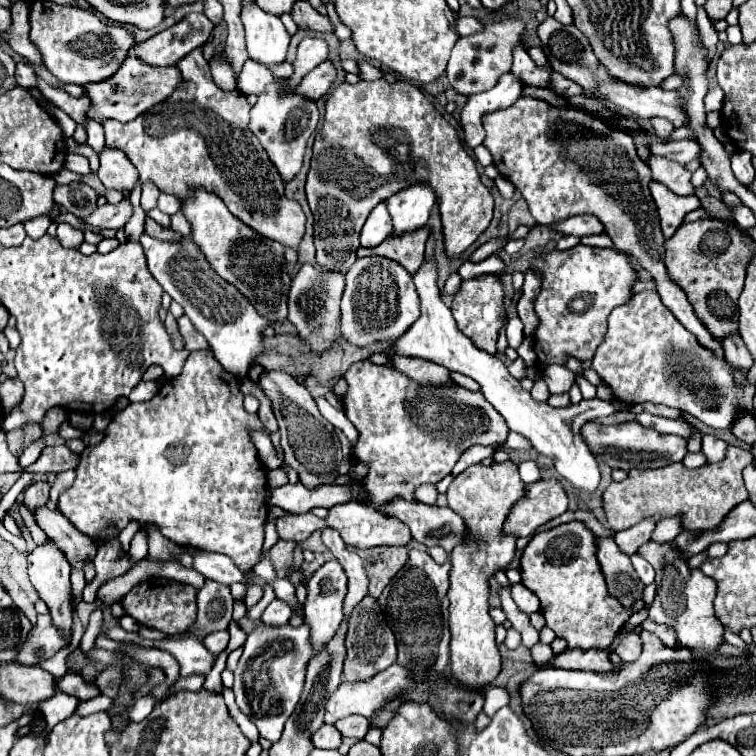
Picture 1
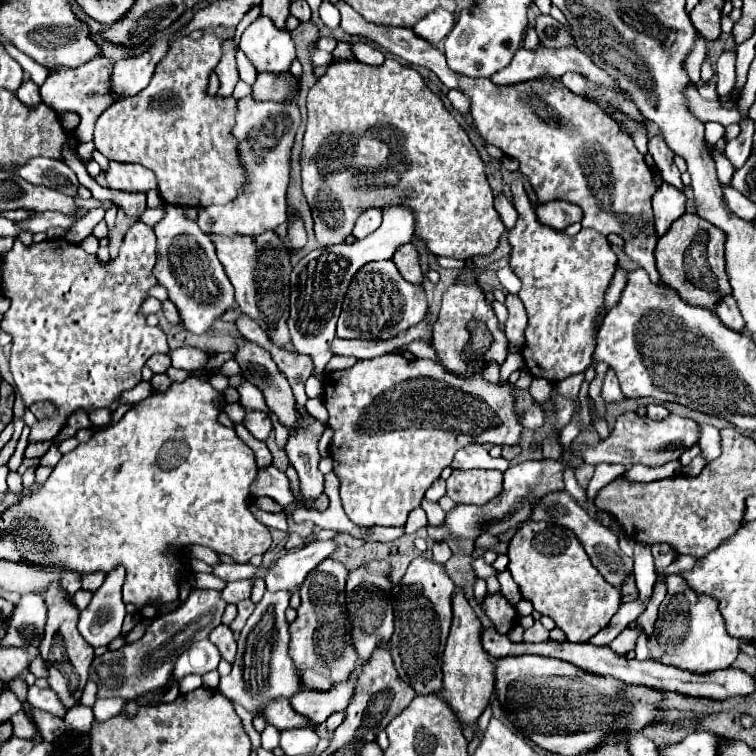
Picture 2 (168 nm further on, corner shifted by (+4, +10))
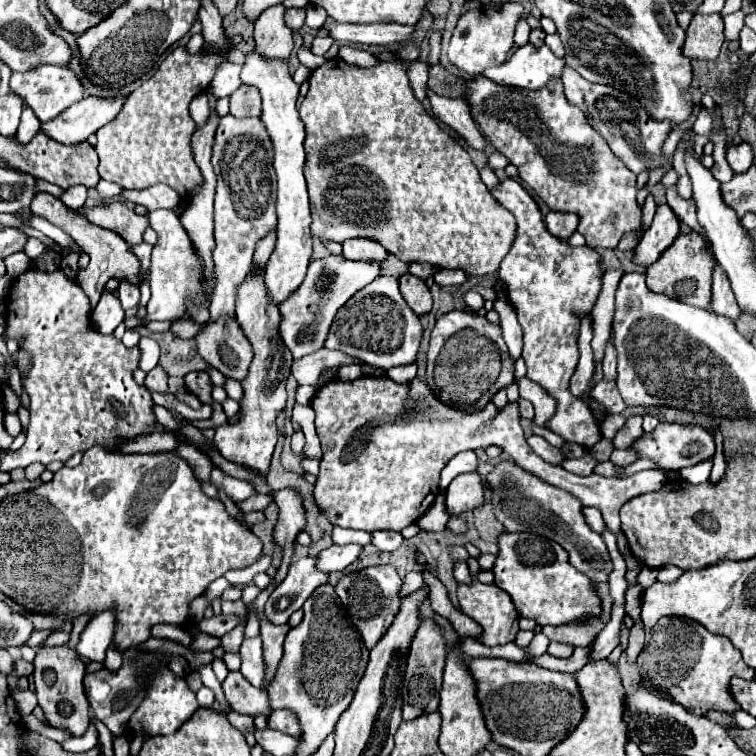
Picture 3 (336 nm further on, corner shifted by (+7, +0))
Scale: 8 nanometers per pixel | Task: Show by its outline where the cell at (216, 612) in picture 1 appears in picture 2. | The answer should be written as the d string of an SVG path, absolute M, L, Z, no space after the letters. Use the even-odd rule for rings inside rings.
M193 588L189 598L169 616L153 620L153 626L147 628L141 640L125 644L119 650L109 650L103 656L95 656L91 664L89 678L97 684L97 698L127 698L135 700L141 694L165 686L171 678L175 660L195 642L209 636L209 632L221 624L221 616L227 602L221 598L221 590L201 590Z

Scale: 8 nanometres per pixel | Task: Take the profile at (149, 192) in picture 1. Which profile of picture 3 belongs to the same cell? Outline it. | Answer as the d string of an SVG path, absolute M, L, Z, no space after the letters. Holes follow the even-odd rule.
M106 202L102 206L92 206L92 208L82 206L74 212L84 216L94 226L120 234L130 246L136 246L138 242L142 242L142 234L148 228L148 218L138 216L124 202Z

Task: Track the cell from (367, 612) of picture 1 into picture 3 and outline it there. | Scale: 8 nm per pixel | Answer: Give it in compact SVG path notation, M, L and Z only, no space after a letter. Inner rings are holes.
M372 566L372 568L364 568L358 572L346 574L338 580L336 594L342 602L342 606L348 610L352 622L358 626L358 630L364 638L364 644L368 648L372 648L382 638L382 634L388 630L394 616L398 614L400 586L402 586L402 580L394 566Z

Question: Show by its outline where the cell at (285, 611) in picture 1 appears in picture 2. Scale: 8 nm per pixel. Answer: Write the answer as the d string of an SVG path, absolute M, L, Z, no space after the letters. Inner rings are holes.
M325 540L325 542L313 542L299 552L289 552L283 558L275 562L271 570L265 574L265 584L269 592L297 592L299 586L303 584L305 576L325 558L331 556L335 550L335 542Z

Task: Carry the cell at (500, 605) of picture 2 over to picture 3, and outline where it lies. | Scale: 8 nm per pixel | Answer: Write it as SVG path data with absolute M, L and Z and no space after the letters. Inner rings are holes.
M472 582L472 584L458 584L458 604L460 604L460 610L474 618L480 628L482 628L482 634L480 634L480 642L484 646L504 646L508 642L514 642L516 634L518 634L518 620L520 620L520 614L516 612L516 608L508 594L498 590L496 586L490 586L490 584L480 584L480 582Z

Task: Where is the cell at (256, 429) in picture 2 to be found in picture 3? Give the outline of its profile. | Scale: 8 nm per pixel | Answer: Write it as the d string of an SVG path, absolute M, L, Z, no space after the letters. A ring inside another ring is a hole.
M252 272L238 288L236 296L236 318L244 330L244 336L252 344L254 353L249 367L248 376L241 381L244 396L240 401L240 420L236 424L216 426L214 444L218 446L220 454L238 466L254 470L260 476L266 476L270 470L270 458L278 440L276 416L285 409L287 392L286 378L292 366L292 354L286 350L278 336L278 322L280 310L266 300L266 286L264 286L264 272Z

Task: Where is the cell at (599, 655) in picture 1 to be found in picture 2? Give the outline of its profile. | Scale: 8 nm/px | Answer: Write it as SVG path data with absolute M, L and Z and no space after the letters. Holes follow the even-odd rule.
M483 628L483 648L493 656L493 658L505 658L505 656L521 656L521 654L537 654L537 656L549 656L549 658L559 658L565 662L571 662L587 672L593 674L601 674L601 676L613 676L617 680L623 680L627 684L645 684L657 690L671 690L671 692L679 692L679 694L689 694L689 696L709 696L709 698L729 698L729 696L747 696L755 690L755 682L753 676L749 676L743 670L737 668L725 668L725 670L717 670L717 672L707 672L705 676L695 674L695 672L685 672L681 668L673 668L673 666L665 666L661 662L655 660L629 660L625 656L617 656L609 646L595 646L591 642L581 642L581 644L573 644L569 640L565 642L553 642L553 640L545 640L539 644L515 644L511 642L507 636L491 630L491 628Z

